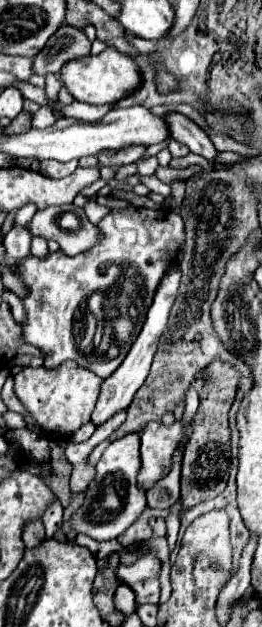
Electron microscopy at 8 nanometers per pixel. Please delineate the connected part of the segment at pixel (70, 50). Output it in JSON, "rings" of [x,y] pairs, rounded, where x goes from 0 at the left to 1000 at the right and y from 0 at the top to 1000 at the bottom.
{"rings":[[[240,38],[202,54],[202,61],[187,61],[172,80],[156,80],[126,93],[126,115],[156,121],[225,118],[256,99],[332,89],[340,77],[347,77],[347,67],[317,54],[317,48]]]}

